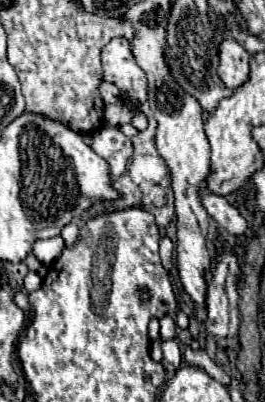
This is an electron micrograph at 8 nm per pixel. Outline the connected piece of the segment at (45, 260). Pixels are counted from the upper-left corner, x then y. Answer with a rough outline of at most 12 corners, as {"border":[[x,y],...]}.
{"border":[[61,236],[37,240],[33,254],[45,266],[65,248]]}

